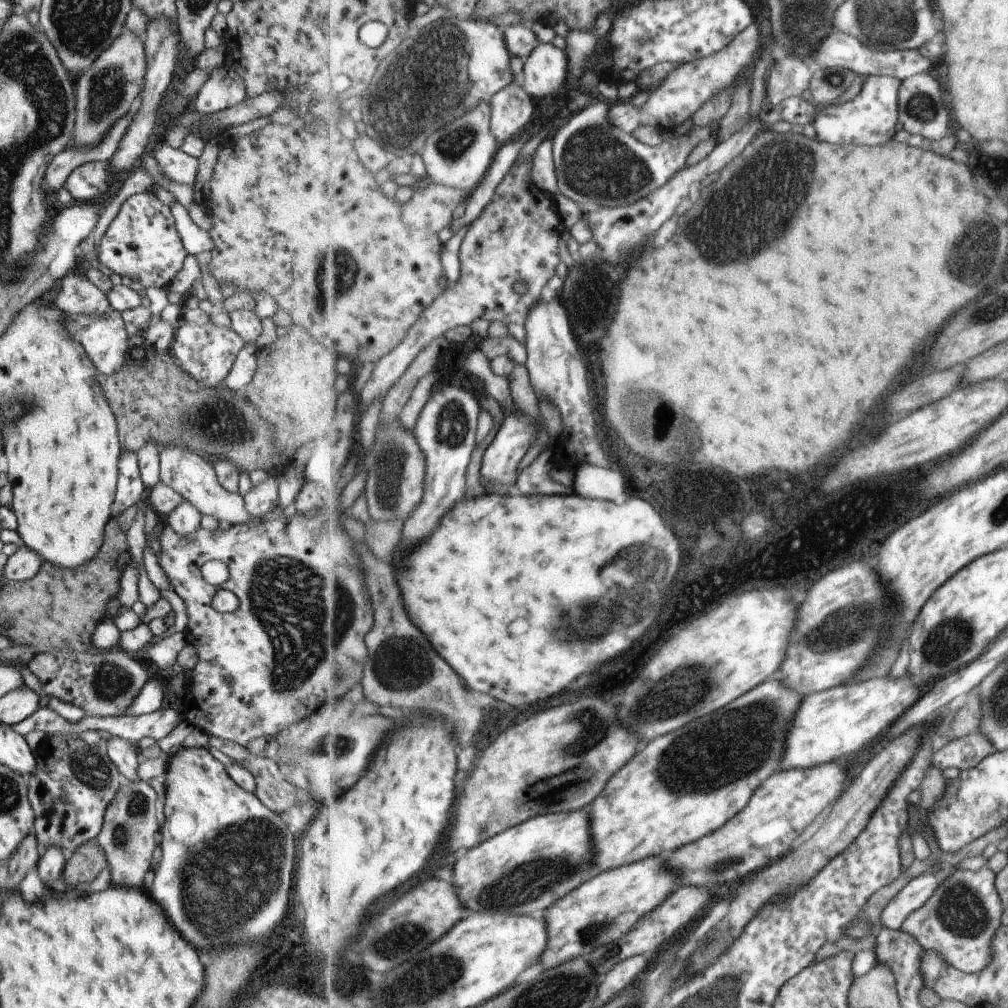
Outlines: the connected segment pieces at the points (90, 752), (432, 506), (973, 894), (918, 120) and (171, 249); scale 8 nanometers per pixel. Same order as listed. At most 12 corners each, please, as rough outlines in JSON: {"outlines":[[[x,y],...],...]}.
{"outlines":[[[45,736],[25,779],[41,854],[97,836],[123,780],[98,745]],[[443,381],[413,430],[427,460],[407,546],[465,496],[481,404]],[[986,866],[957,869],[900,929],[985,970],[1002,915]],[[931,74],[902,81],[900,121],[932,141],[953,131]],[[150,189],[120,204],[96,257],[145,289],[187,256]]]}

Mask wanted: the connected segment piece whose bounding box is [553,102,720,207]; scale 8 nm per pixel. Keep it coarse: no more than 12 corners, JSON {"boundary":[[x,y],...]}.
{"boundary":[[597,102],[554,138],[560,192],[626,207],[720,122],[645,146]]}

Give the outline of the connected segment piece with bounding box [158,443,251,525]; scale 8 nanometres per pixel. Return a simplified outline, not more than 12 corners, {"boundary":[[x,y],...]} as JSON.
{"boundary":[[159,447],[158,480],[200,512],[247,523],[242,496],[220,487],[212,462]]}

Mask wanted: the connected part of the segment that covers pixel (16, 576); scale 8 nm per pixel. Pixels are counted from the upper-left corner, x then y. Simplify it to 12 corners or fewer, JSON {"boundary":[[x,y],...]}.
{"boundary":[[22,544],[7,557],[2,575],[23,582],[35,576],[42,558]]}

